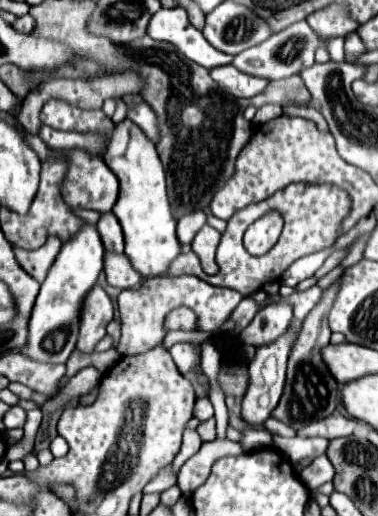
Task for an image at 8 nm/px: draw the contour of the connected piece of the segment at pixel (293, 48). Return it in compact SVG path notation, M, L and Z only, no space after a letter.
M298 21L298 23L292 23L288 29L284 29L280 33L274 33L264 43L256 45L256 47L250 47L250 49L242 51L240 55L236 55L232 65L236 69L240 69L242 73L248 73L248 75L254 75L254 77L264 77L264 79L270 79L270 81L286 79L286 77L296 75L298 71L310 67L314 63L316 49L322 47L322 45L326 45L328 53L332 55L332 61L342 61L344 59L344 39L342 37L332 37L328 41L320 41L320 37L312 31L312 27L306 21Z

